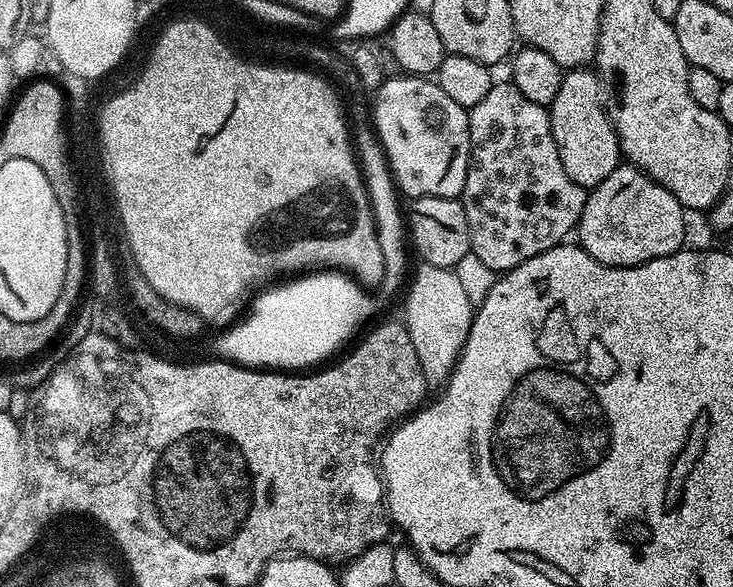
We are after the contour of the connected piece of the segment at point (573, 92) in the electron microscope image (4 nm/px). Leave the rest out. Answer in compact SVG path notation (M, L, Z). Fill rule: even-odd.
M587 67L573 68L564 72L562 86L558 86L558 94L554 94L554 102L548 108L550 126L554 134L554 142L558 146L558 158L562 158L562 167L566 174L579 188L591 190L598 187L622 163L620 139L616 137L616 125L613 117L604 109L604 92L600 89L601 77Z

